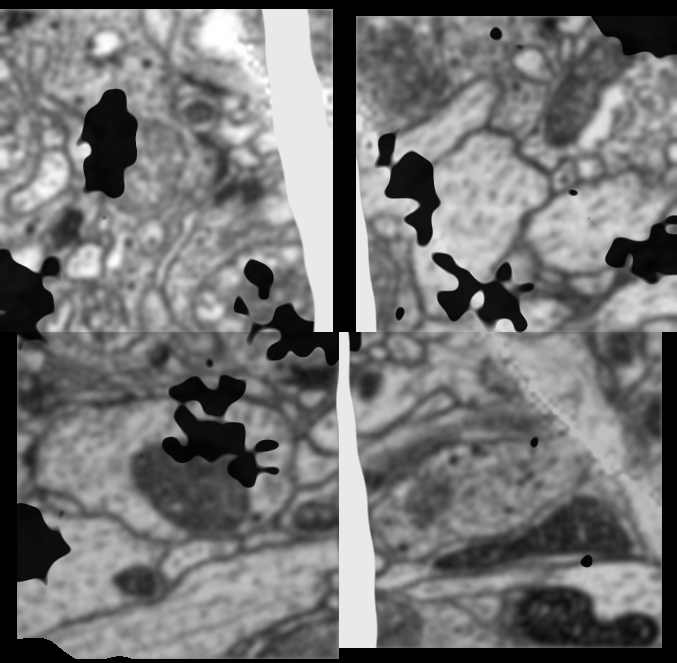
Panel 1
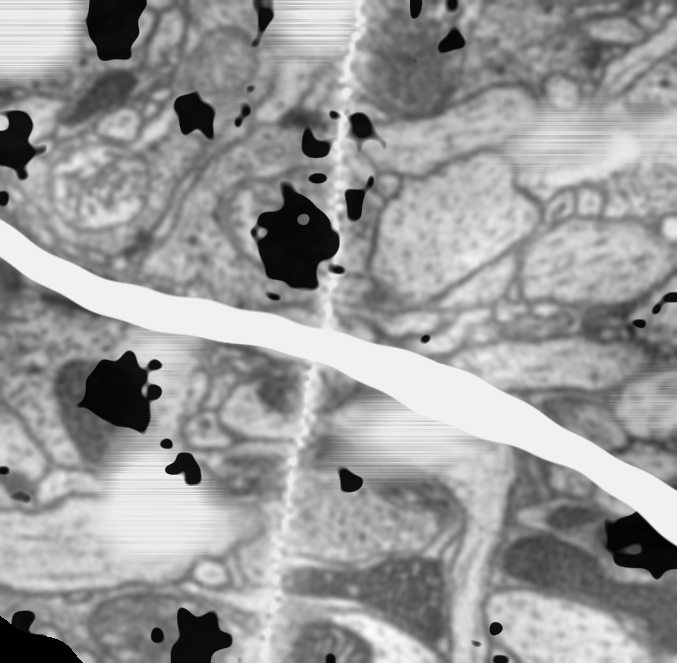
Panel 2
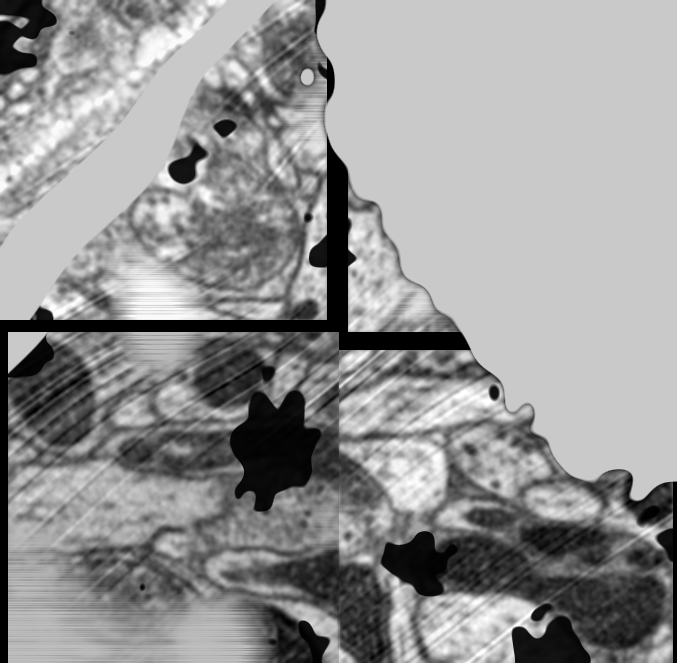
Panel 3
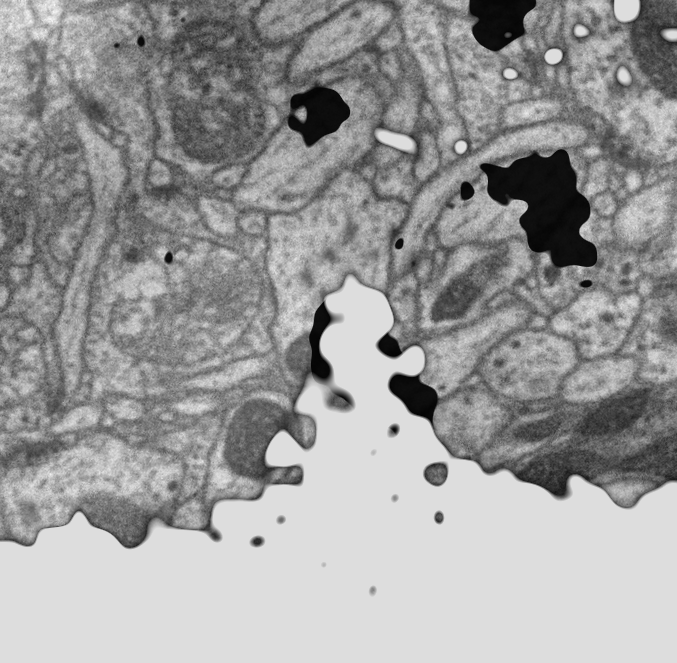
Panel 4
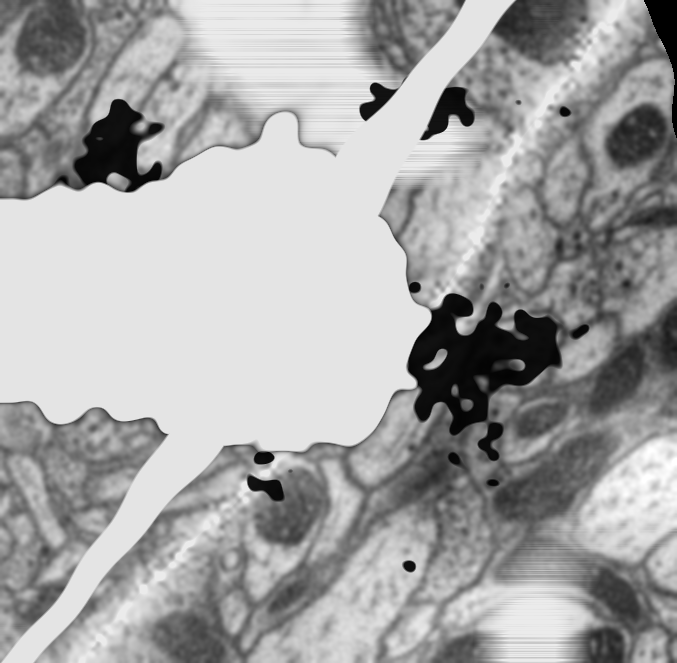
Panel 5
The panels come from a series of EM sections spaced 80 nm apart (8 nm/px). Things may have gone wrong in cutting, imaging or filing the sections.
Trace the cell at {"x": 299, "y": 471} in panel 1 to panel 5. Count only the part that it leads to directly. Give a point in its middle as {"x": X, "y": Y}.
{"x": 234, "y": 610}

